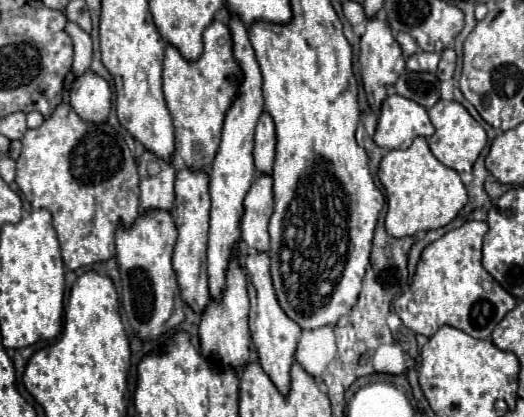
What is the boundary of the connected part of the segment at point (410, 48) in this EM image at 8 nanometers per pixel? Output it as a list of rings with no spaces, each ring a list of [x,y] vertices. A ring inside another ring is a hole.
[[[395,33],[395,39],[401,43],[401,49],[403,49],[405,57],[409,57],[409,55],[413,55],[417,51],[417,43],[409,33]]]

